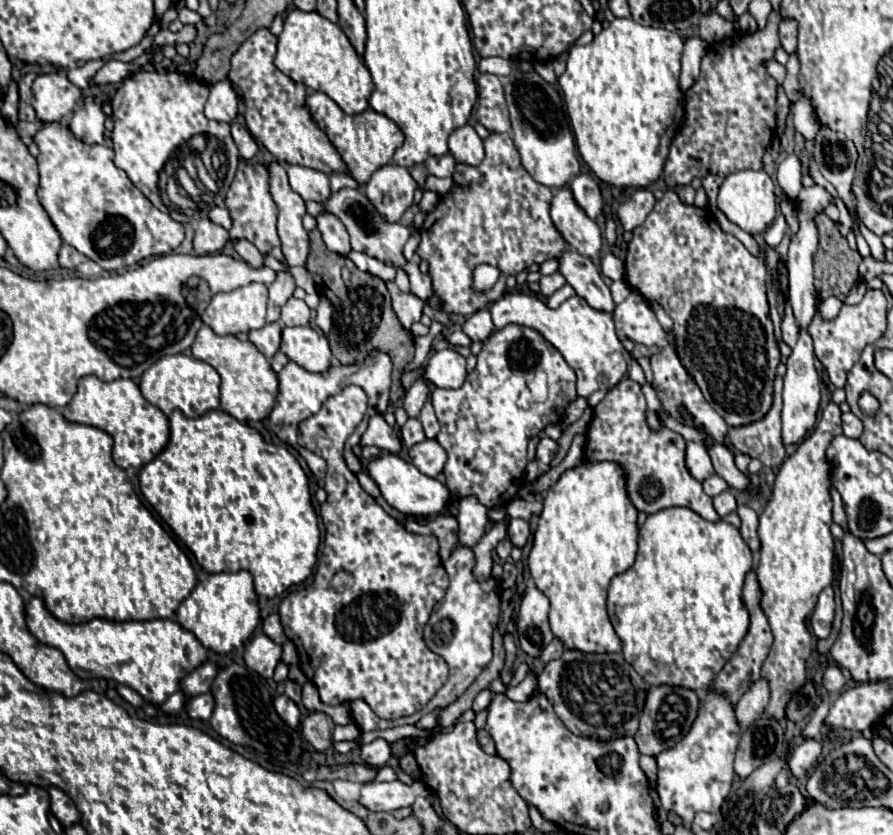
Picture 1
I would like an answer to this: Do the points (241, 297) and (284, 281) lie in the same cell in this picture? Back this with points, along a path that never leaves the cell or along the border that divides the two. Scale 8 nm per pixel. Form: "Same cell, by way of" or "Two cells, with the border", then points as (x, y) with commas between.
Two cells, with the border (267, 287), (269, 294), (267, 301), (267, 323)

